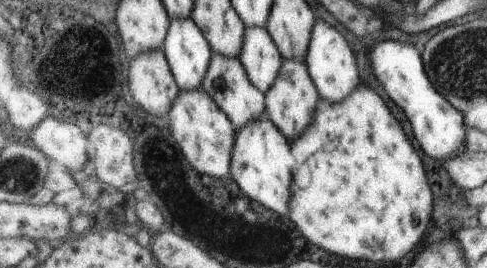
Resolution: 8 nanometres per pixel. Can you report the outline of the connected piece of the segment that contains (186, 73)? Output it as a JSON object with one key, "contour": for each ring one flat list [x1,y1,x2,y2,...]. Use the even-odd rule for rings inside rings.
{"contour":[[192,17,171,19,162,49,181,89,191,91,203,86,214,51]]}

